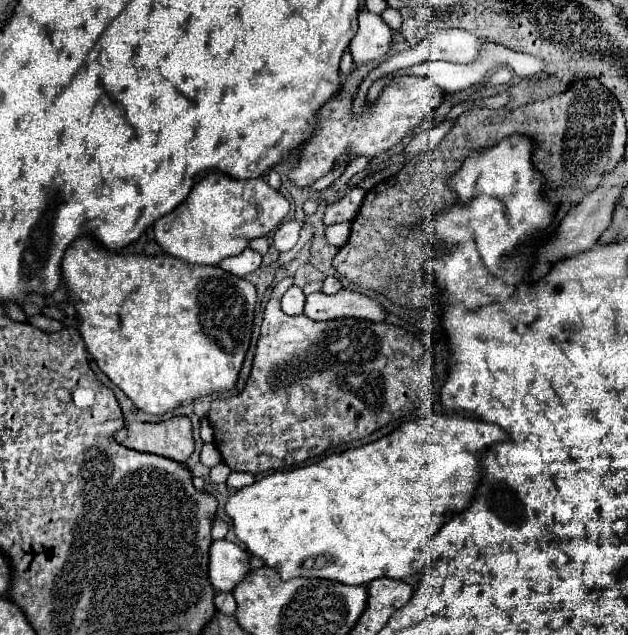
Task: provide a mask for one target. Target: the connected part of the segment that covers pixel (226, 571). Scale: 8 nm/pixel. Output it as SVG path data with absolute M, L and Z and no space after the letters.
M213 540L209 548L209 582L219 592L231 592L235 584L249 572L249 554L229 542Z

